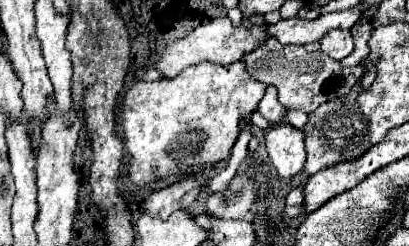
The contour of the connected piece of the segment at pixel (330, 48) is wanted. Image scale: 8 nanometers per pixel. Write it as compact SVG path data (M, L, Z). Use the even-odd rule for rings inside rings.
M331 30L323 40L321 40L321 50L329 54L333 60L341 60L353 52L353 40L349 30Z

